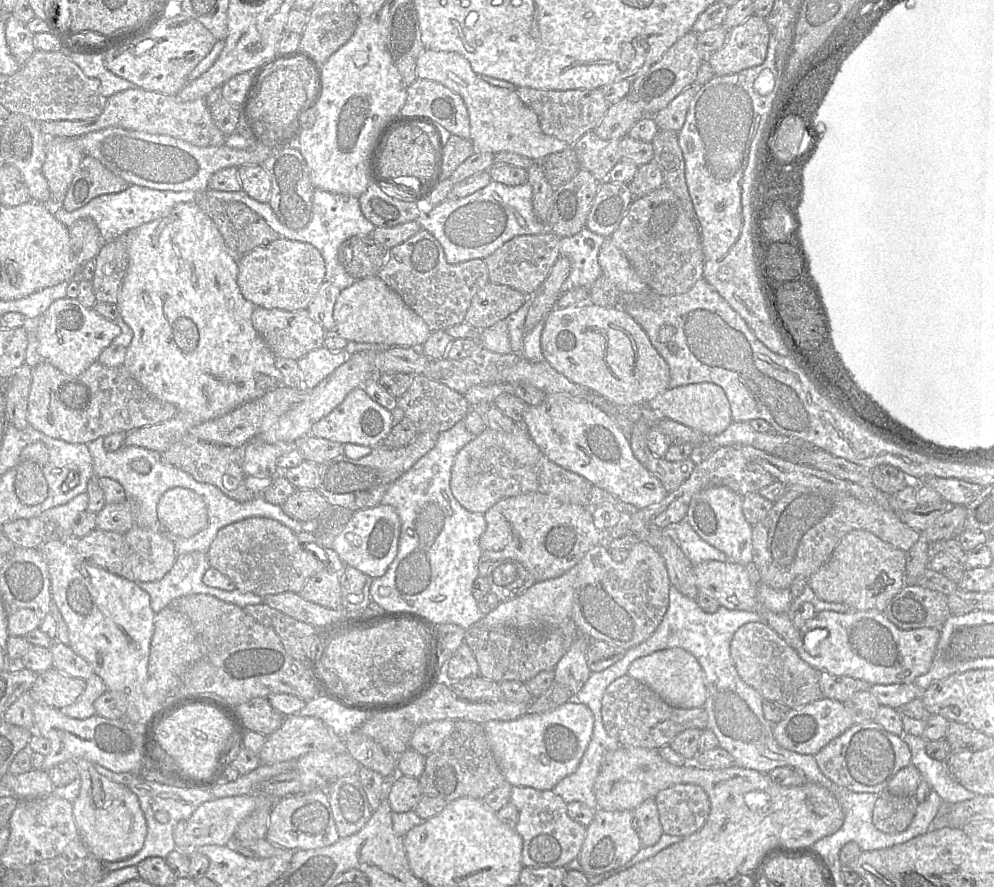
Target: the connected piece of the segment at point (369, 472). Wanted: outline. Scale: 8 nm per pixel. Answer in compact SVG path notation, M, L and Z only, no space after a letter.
M422 432L410 444L397 449L379 444L372 448L370 454L360 459L338 456L320 464L320 476L316 489L331 506L342 506L352 511L372 508L381 503L391 484L435 446L438 436L437 432Z

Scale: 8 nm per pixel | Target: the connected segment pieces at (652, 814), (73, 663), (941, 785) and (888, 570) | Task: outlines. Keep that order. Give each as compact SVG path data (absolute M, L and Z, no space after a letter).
M655 798L646 799L634 810L634 820L642 845L647 847L656 844L663 830Z
M53 641L49 648L52 654L53 668L72 677L87 680L93 673L91 665L76 654L68 645Z
M903 733L902 740L911 750L911 764L913 764L941 799L950 805L971 800L976 793L960 785L949 773L945 761L931 758L926 753L927 740L923 736Z
M856 529L838 542L830 558L808 578L808 585L822 600L844 603L852 610L877 609L883 612L889 601L907 584L905 566L906 551L884 542L872 532Z

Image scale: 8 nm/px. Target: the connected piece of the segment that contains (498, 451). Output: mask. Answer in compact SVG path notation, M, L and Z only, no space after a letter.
M517 424L510 433L487 428L457 453L450 480L456 500L471 512L485 513L501 499L538 492L565 503L590 508L592 484L550 461L533 441L524 424Z

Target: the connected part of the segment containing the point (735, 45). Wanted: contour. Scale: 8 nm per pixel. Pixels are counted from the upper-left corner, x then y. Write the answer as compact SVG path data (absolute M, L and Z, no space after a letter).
M752 14L741 24L729 29L725 44L704 60L709 62L716 76L734 74L762 64L768 42L766 20Z

